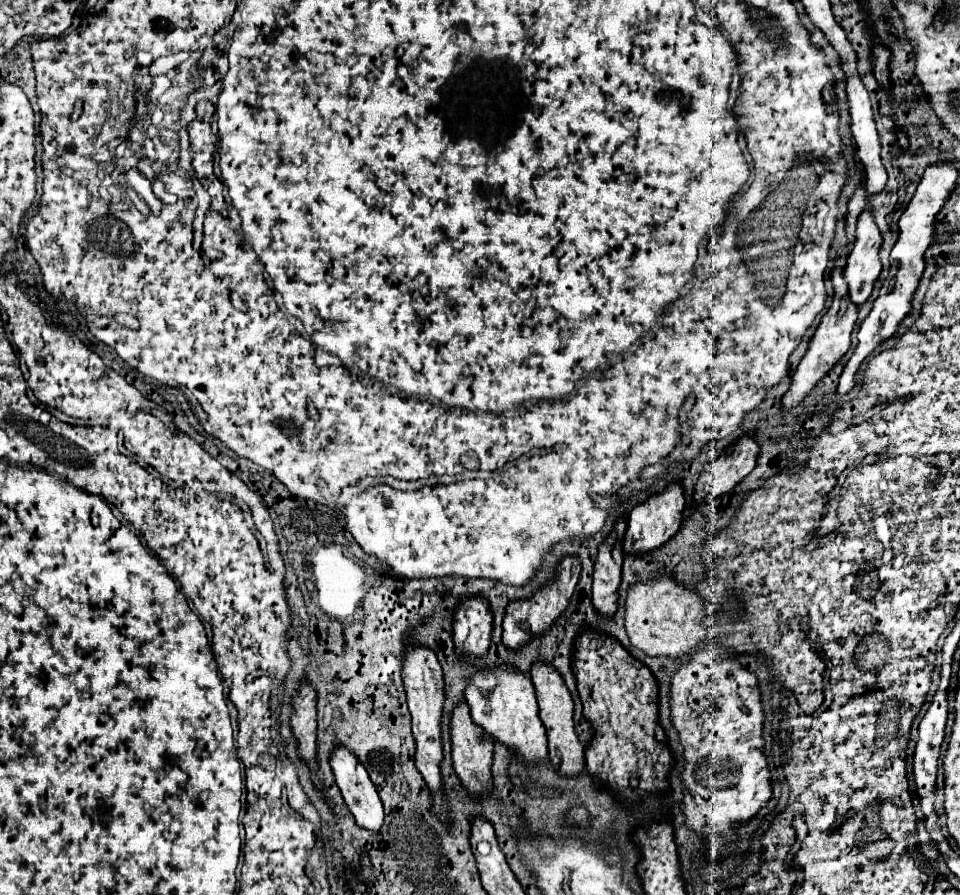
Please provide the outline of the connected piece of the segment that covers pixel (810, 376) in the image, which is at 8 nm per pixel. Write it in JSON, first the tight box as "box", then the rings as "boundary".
{"box":[781,249,857,411],"boundary":[[[843,249],[839,251],[839,259],[835,261],[835,269],[833,269],[833,275],[831,275],[831,281],[833,281],[833,287],[835,287],[835,295],[833,295],[833,303],[829,307],[829,311],[823,315],[819,327],[815,329],[813,337],[811,337],[811,343],[809,343],[809,349],[807,353],[803,355],[797,371],[793,373],[793,381],[791,381],[791,387],[789,391],[783,395],[781,399],[781,407],[783,411],[791,411],[793,407],[797,407],[817,385],[819,381],[835,367],[835,363],[841,361],[841,357],[849,351],[849,345],[851,345],[851,331],[853,331],[853,325],[857,321],[857,307],[849,301],[847,297],[847,283],[843,281],[841,277],[841,271],[845,267],[845,259],[847,259],[847,253],[849,249]]]}

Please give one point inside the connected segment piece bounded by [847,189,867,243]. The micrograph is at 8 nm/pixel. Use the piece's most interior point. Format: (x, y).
(857, 204)

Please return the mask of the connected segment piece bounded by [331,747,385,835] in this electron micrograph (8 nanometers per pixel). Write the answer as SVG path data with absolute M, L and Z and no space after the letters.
M343 747L333 751L331 767L335 773L337 785L341 789L341 795L349 811L353 813L357 825L361 829L367 829L379 835L383 817L385 817L383 803L365 767L357 761L357 757L351 751Z

